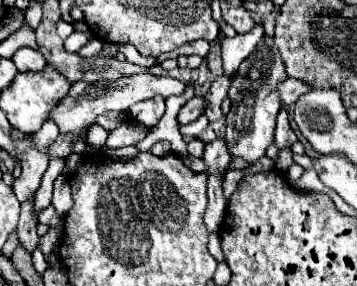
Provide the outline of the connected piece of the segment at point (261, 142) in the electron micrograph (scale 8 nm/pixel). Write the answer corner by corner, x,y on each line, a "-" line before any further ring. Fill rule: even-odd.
263,36
263,40
257,44
257,48
251,52
249,58
239,66
239,74
235,80
231,80
229,98
231,98
231,110
227,114
227,144
231,150
231,156
245,158
249,164
257,162
265,156
267,146
273,142
275,132
275,118
281,110
281,100
277,92
277,84
287,78
283,60
275,44
271,44
269,38

